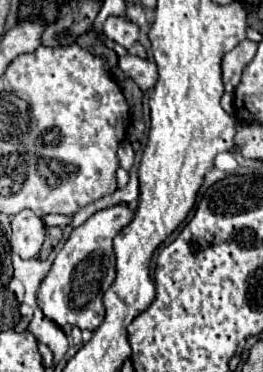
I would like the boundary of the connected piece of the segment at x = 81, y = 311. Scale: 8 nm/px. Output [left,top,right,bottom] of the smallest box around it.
[37,205,133,331]

